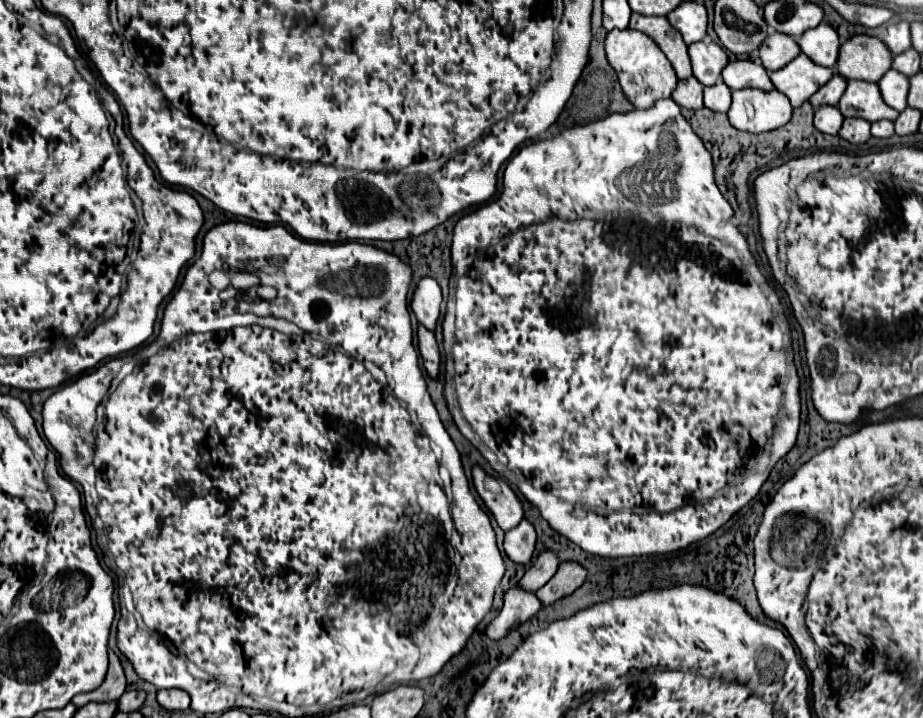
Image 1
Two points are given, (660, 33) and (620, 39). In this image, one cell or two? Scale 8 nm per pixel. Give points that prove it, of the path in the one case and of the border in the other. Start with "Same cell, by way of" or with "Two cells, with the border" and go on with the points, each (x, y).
Two cells, with the border (628, 28), (643, 32), (658, 44), (660, 50), (664, 52), (670, 64), (672, 64), (672, 68), (674, 68), (674, 72), (676, 72), (679, 80)

